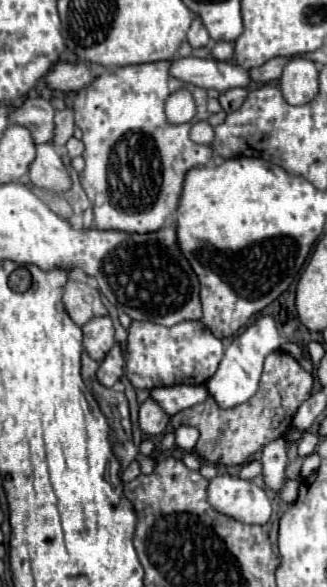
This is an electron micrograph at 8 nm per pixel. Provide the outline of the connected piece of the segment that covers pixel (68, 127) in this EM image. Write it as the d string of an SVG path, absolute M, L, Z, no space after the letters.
M72 108L56 110L56 140L52 142L54 146L66 144L66 140L74 134L74 112Z

